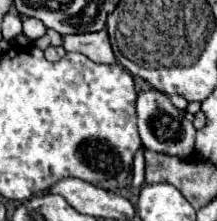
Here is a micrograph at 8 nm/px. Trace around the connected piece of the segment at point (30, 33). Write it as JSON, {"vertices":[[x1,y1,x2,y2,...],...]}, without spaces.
{"vertices":[[34,17,24,19,24,35,34,43,36,39,40,39,46,33,46,25]]}

